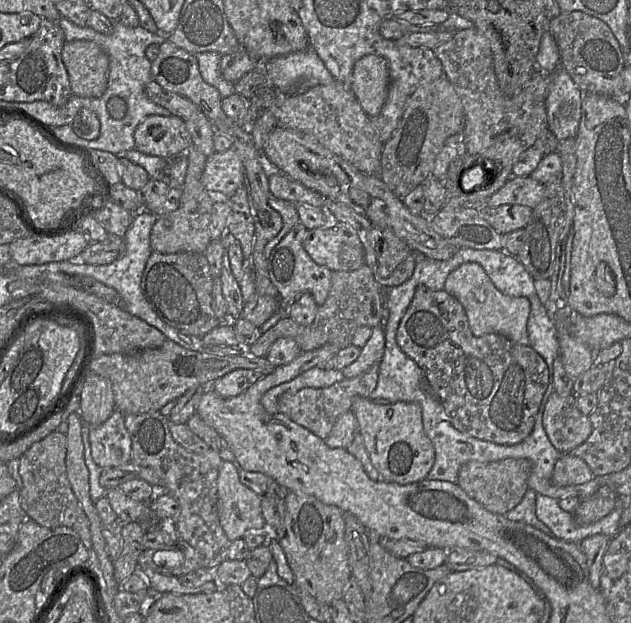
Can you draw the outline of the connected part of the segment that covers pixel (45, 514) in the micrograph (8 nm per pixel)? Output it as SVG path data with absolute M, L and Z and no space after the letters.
M54 431L32 444L19 458L19 474L22 479L20 502L26 513L39 525L47 528L69 527L78 533L85 547L92 552L92 536L89 520L72 491L66 471L66 435Z

